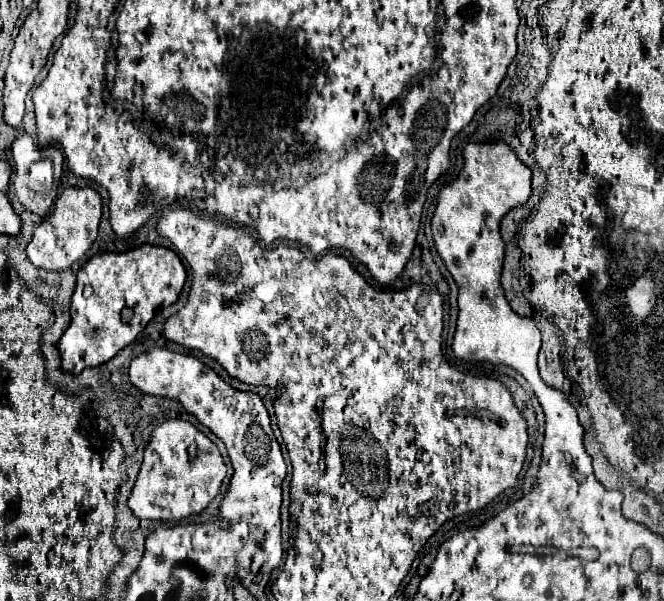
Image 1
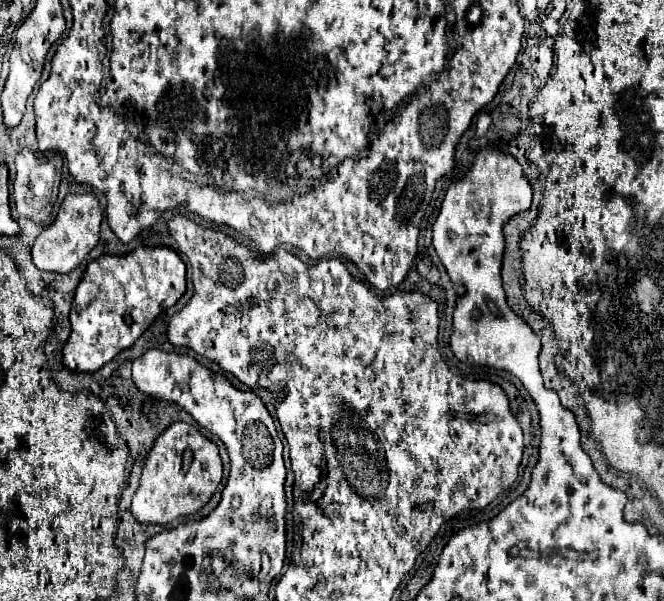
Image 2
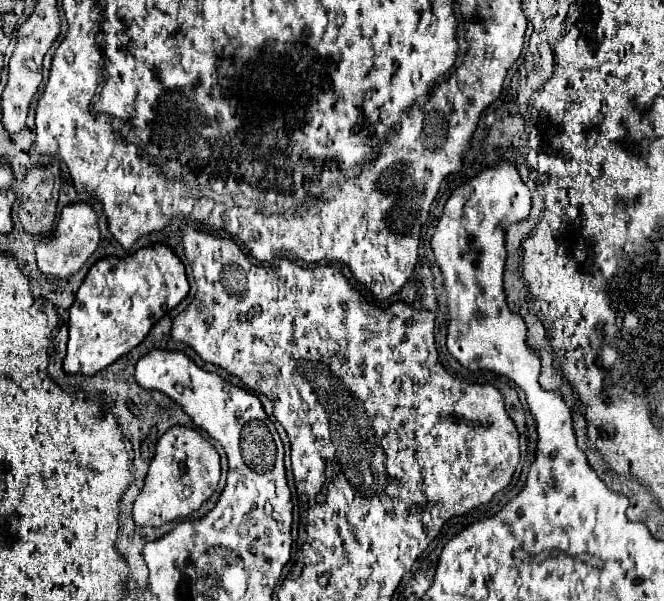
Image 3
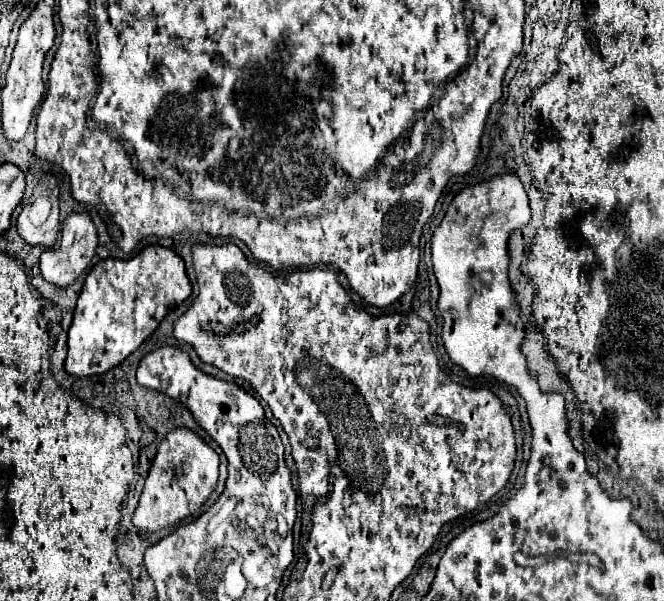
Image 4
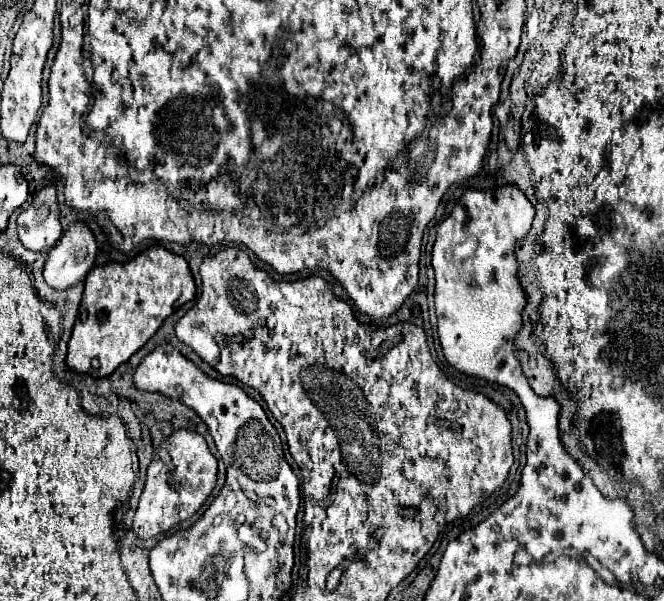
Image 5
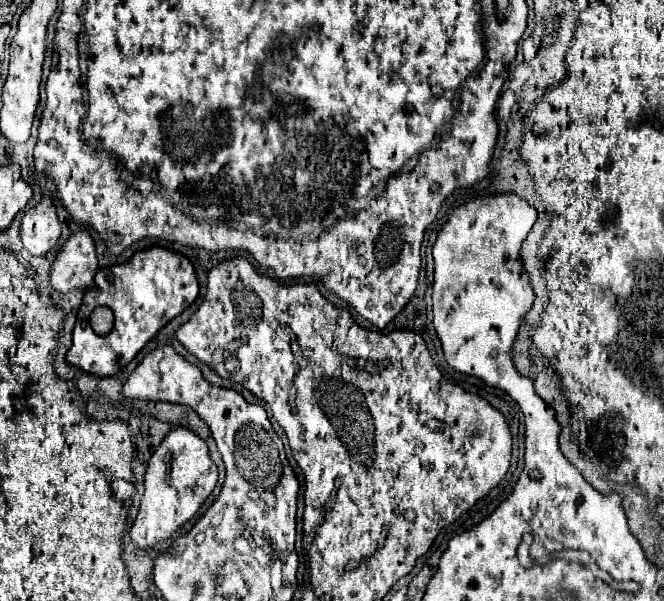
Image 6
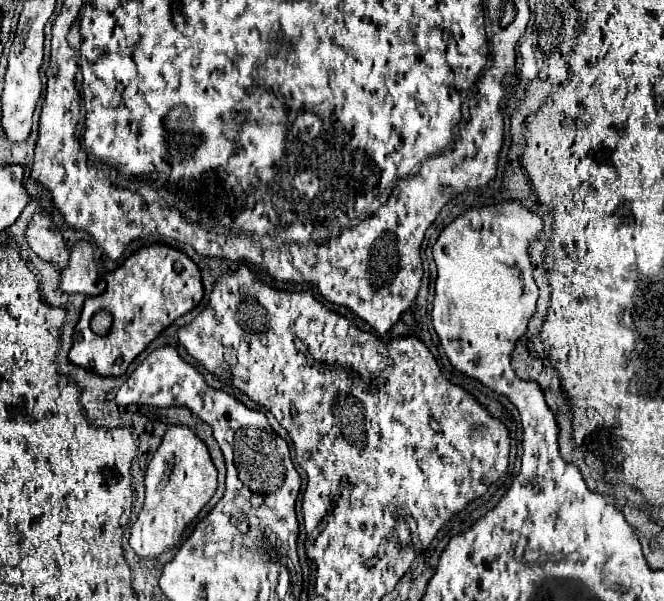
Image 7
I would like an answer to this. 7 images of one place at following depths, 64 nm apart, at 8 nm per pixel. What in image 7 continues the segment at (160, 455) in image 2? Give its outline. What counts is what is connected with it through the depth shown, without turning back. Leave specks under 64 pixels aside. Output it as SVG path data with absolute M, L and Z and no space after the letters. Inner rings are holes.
M170 426L162 438L162 444L152 456L152 462L146 468L146 500L138 514L138 520L130 530L130 546L134 548L134 552L142 558L154 558L166 550L176 548L182 542L184 528L198 516L204 504L212 498L214 490L216 490L216 466L210 460L206 444L188 426Z

